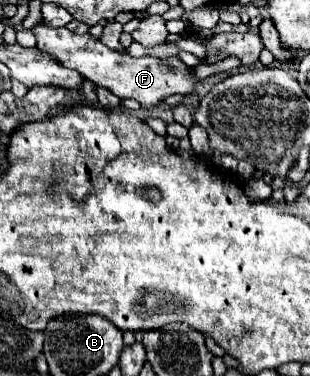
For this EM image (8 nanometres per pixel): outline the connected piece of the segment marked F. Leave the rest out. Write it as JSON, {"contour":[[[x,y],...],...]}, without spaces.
{"contour":[[[37,22],[31,32],[35,34],[37,48],[41,52],[51,54],[63,66],[77,70],[79,74],[83,74],[93,84],[111,90],[121,100],[133,98],[145,108],[155,106],[157,102],[165,100],[171,94],[183,94],[183,96],[191,94],[195,90],[195,86],[199,84],[199,78],[193,74],[193,68],[185,66],[175,56],[171,56],[171,58],[153,58],[153,56],[131,58],[127,54],[113,52],[113,50],[105,48],[91,34],[79,36],[67,28],[51,28],[49,24],[43,24],[43,22]]]}

